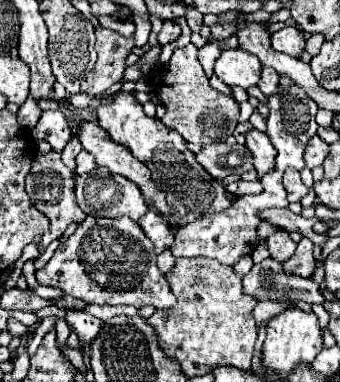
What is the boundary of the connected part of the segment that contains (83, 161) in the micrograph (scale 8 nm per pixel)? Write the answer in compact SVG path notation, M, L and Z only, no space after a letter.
M81 150L79 154L77 154L77 174L87 174L87 172L91 172L95 168L95 160L93 160L93 156L87 152L87 150Z

